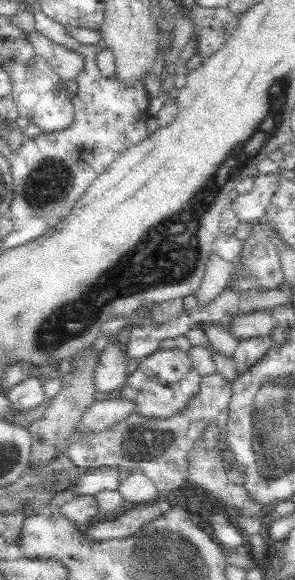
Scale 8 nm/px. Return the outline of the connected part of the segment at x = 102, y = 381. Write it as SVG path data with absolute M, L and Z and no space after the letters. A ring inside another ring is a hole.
M118 346L107 347L102 352L101 364L94 374L94 387L97 394L111 396L115 390L119 390L126 383L126 367L123 353Z

